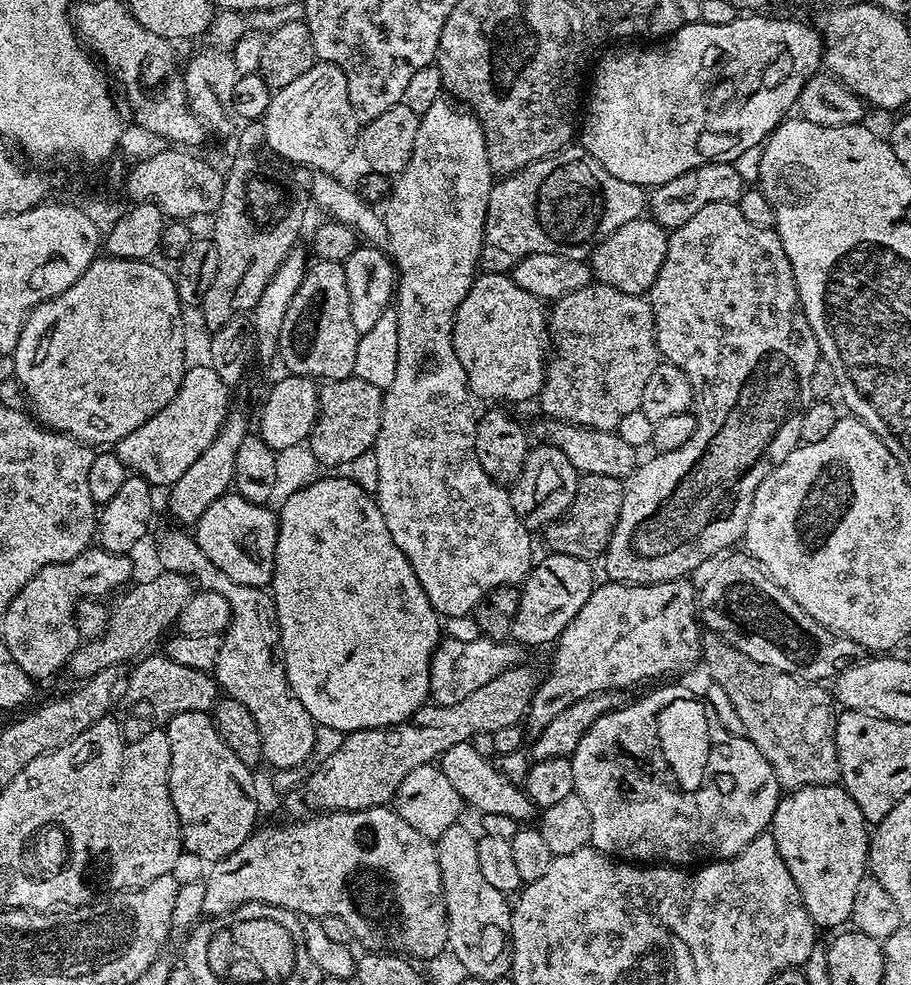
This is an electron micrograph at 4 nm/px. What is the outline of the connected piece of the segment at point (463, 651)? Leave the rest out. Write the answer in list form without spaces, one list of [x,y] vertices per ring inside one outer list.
[[[449,638],[441,639],[437,649],[428,662],[428,691],[433,705],[451,706],[469,697],[474,690],[490,682],[513,665],[519,665],[522,658],[521,645],[515,642],[497,642],[481,638],[467,644]]]

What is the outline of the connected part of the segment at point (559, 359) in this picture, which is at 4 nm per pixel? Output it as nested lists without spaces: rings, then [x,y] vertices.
[[[593,282],[555,301],[547,318],[550,352],[556,355],[556,360],[549,359],[544,370],[544,384],[538,397],[540,408],[545,412],[543,415],[598,431],[619,429],[620,420],[639,409],[642,390],[646,390],[646,382],[661,359],[656,349],[654,314],[647,299],[622,294],[622,290],[614,290],[614,286]]]

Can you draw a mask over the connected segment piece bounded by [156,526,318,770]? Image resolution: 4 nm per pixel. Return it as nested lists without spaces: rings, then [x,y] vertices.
[[[172,526],[169,532],[164,532],[156,540],[156,556],[160,559],[159,567],[165,572],[182,574],[192,581],[197,589],[214,594],[222,594],[230,608],[232,620],[228,627],[222,633],[220,649],[218,650],[218,662],[214,669],[214,679],[218,685],[219,691],[229,700],[242,702],[246,710],[250,710],[250,718],[258,725],[258,734],[260,735],[260,754],[263,763],[273,764],[273,769],[283,770],[286,768],[299,769],[300,763],[309,755],[313,755],[316,744],[316,734],[318,725],[315,720],[310,718],[306,706],[298,702],[298,698],[290,690],[288,680],[284,677],[283,663],[278,659],[278,633],[276,630],[276,608],[272,604],[272,597],[267,591],[250,586],[242,586],[226,578],[206,554],[198,546],[195,535],[188,536],[183,527]]]

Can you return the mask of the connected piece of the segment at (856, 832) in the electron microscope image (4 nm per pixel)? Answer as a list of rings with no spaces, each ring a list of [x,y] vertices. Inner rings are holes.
[[[839,783],[793,788],[781,795],[770,831],[817,929],[836,930],[847,925],[858,882],[862,882],[868,867],[870,824],[858,810],[858,802]]]

